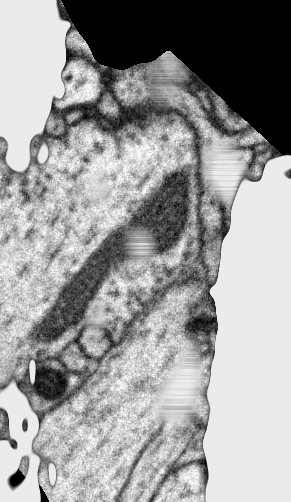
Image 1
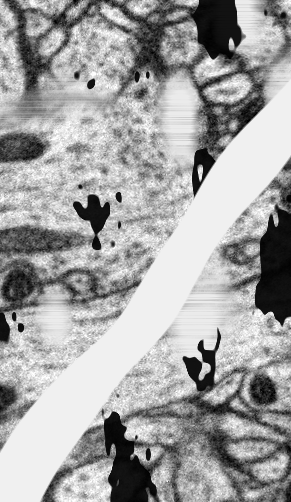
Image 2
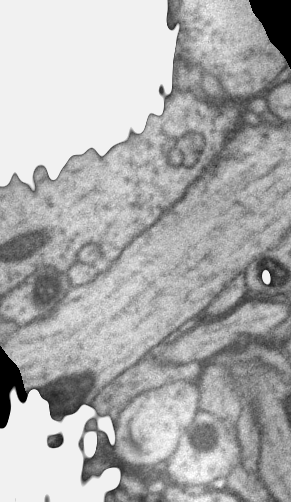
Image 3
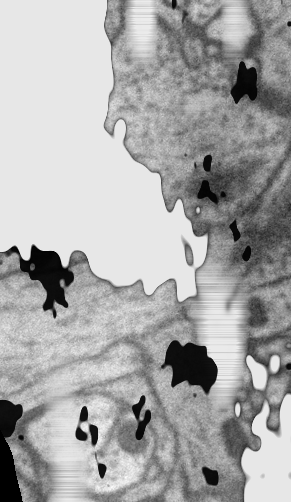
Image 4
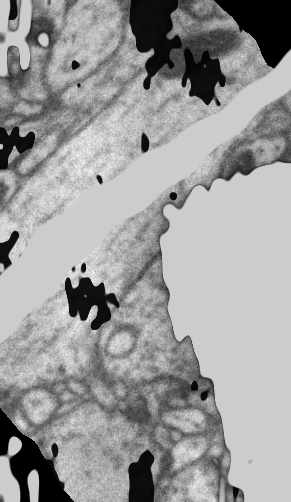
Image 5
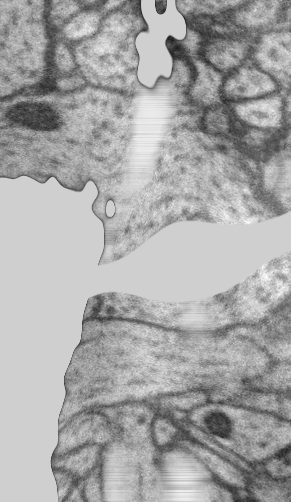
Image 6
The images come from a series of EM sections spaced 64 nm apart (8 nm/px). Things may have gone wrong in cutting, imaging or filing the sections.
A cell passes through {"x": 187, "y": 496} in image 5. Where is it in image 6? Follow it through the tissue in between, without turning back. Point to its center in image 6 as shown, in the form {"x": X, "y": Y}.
{"x": 286, "y": 55}

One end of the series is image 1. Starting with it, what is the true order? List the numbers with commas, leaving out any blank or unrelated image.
1, 4, 6, 2, 3, 5

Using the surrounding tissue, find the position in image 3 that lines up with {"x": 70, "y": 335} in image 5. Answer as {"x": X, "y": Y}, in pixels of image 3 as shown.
{"x": 240, "y": 161}

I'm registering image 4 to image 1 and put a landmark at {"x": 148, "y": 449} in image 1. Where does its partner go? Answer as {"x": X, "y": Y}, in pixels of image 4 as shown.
{"x": 81, "y": 360}

